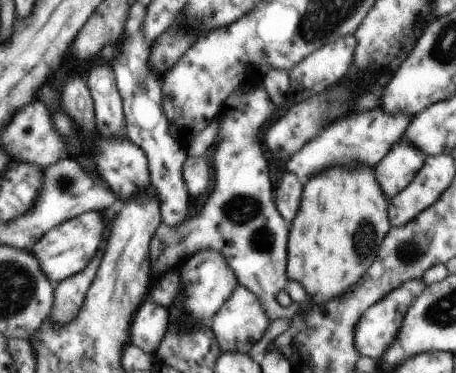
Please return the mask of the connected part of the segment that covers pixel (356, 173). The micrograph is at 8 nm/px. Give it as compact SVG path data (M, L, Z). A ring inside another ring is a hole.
M368 166L333 167L321 175L311 177L305 183L301 209L293 219L288 233L288 279L300 283L318 306L341 297L364 276L376 260L381 242L391 229L388 205L389 201L381 191L373 168Z

